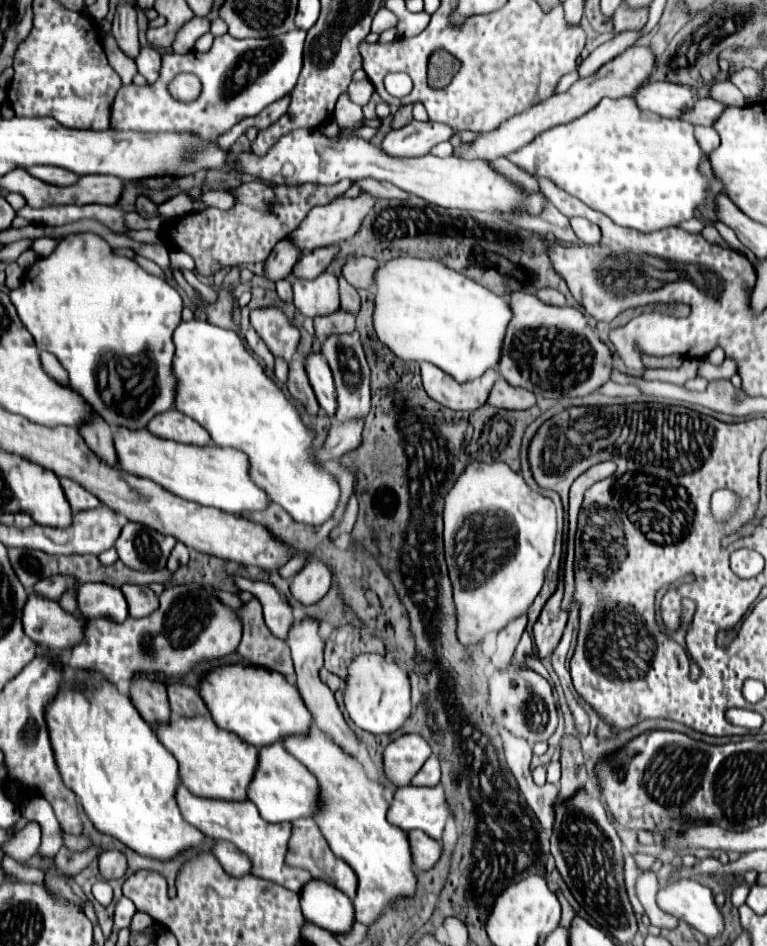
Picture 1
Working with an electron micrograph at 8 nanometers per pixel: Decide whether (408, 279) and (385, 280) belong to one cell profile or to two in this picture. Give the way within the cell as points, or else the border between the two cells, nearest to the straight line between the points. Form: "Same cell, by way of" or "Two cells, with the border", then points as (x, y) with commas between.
Same cell, by way of (396, 275)

